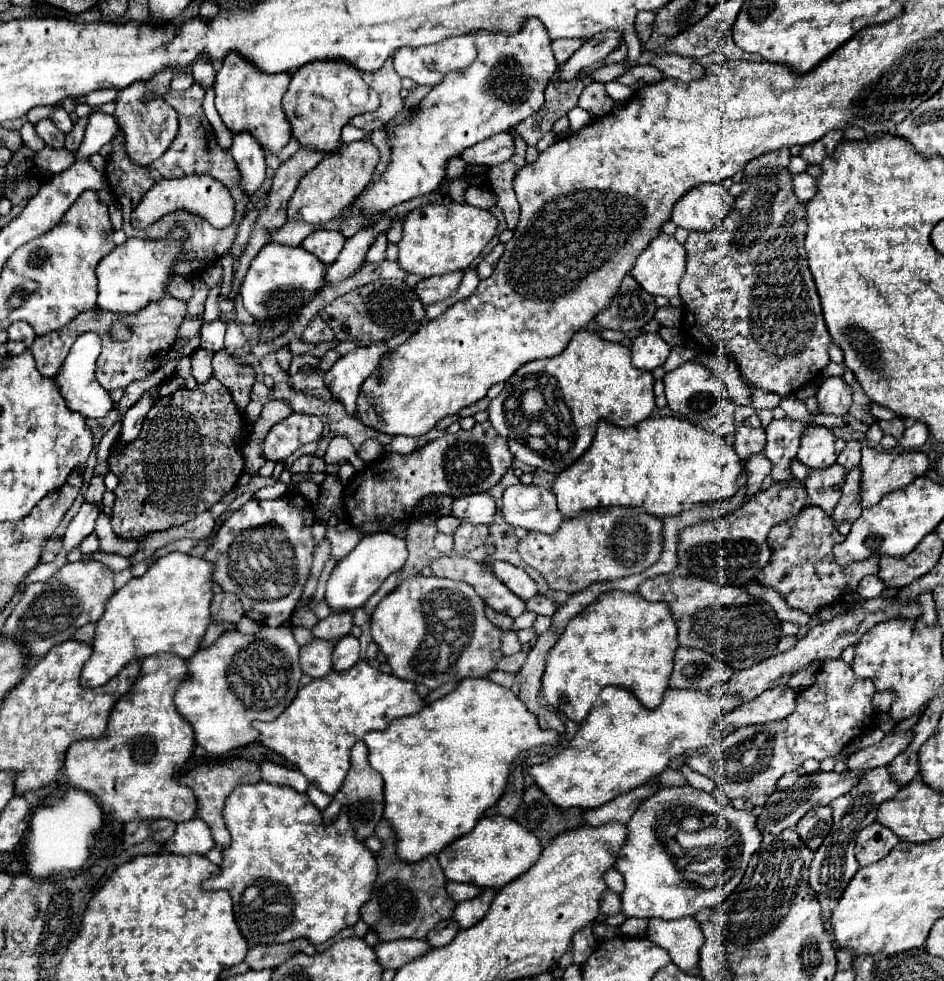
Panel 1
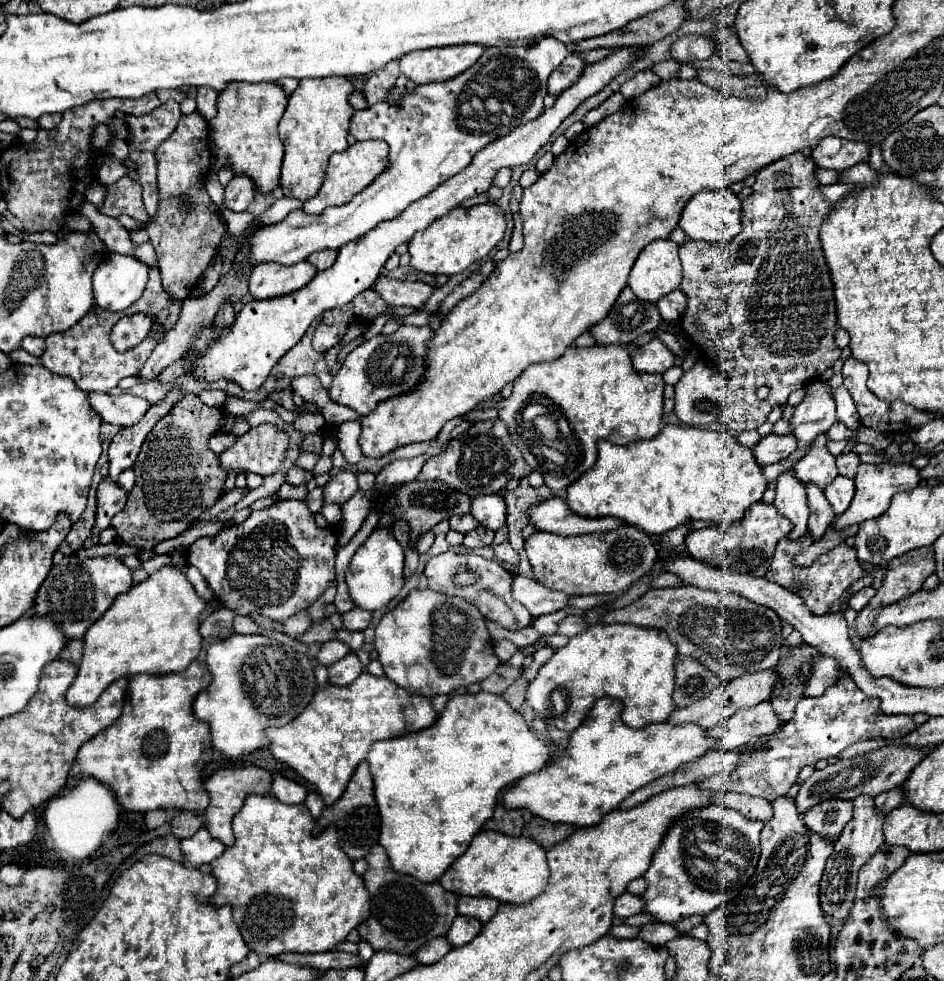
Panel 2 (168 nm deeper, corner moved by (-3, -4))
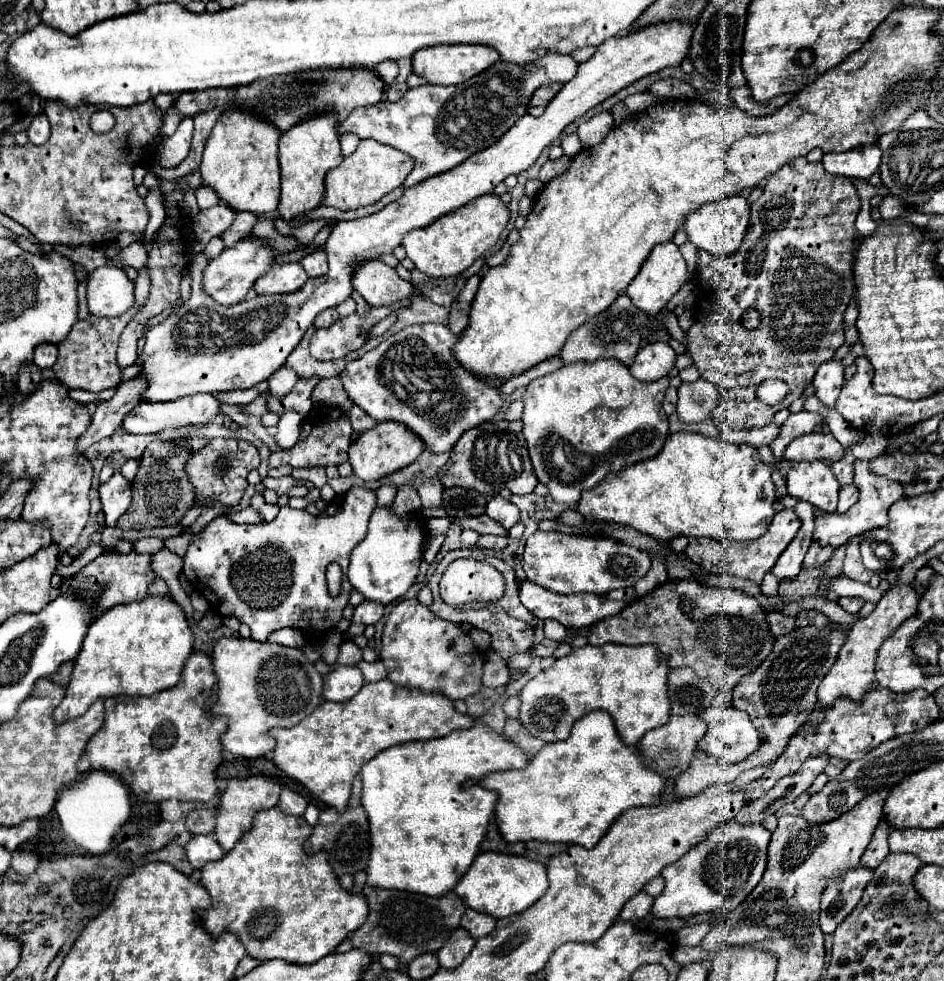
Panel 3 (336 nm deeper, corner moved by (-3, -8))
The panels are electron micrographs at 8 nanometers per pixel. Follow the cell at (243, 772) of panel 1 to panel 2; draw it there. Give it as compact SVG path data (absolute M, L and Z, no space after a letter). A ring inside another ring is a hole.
M238 767L238 769L220 769L216 771L212 777L208 777L204 781L204 789L210 795L210 805L204 811L204 827L208 829L208 833L222 841L226 847L234 845L234 833L232 833L232 817L234 813L242 807L246 795L250 793L268 793L270 791L270 781L272 781L272 773L268 773L266 769L260 767Z

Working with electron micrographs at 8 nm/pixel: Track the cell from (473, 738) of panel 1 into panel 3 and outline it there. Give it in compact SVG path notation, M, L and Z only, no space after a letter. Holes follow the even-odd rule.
M474 719L474 727L470 729L454 731L442 739L402 743L370 759L360 771L364 781L362 807L370 823L366 883L370 887L422 893L428 897L442 897L452 891L478 855L478 847L494 811L494 793L482 789L482 777L502 769L522 769L526 761L528 757L520 747L488 729L480 719Z

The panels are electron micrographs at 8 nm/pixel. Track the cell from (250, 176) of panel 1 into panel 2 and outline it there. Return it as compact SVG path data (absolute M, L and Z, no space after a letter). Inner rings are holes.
M236 175L236 177L232 177L232 181L226 187L224 201L226 201L226 207L232 211L246 211L248 205L252 203L254 195L256 195L254 181L250 177Z

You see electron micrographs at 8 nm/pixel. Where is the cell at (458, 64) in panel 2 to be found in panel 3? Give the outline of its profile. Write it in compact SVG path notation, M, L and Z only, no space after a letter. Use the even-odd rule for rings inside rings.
M434 45L414 53L412 67L416 75L422 75L434 85L456 85L472 79L474 75L486 71L498 61L500 61L500 53L488 45Z

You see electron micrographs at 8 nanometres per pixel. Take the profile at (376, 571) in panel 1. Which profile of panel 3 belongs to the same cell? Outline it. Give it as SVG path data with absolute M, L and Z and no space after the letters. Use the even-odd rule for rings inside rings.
M376 507L366 537L352 549L348 579L354 589L358 589L366 599L388 605L402 597L418 577L422 555L426 523L418 519L418 513L394 515L390 507Z

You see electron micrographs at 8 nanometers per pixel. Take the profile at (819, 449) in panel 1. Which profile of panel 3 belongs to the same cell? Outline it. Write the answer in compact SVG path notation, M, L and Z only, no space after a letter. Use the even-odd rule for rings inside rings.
M790 461L786 483L790 497L808 501L826 513L836 511L840 483L830 465L822 465L822 461Z

